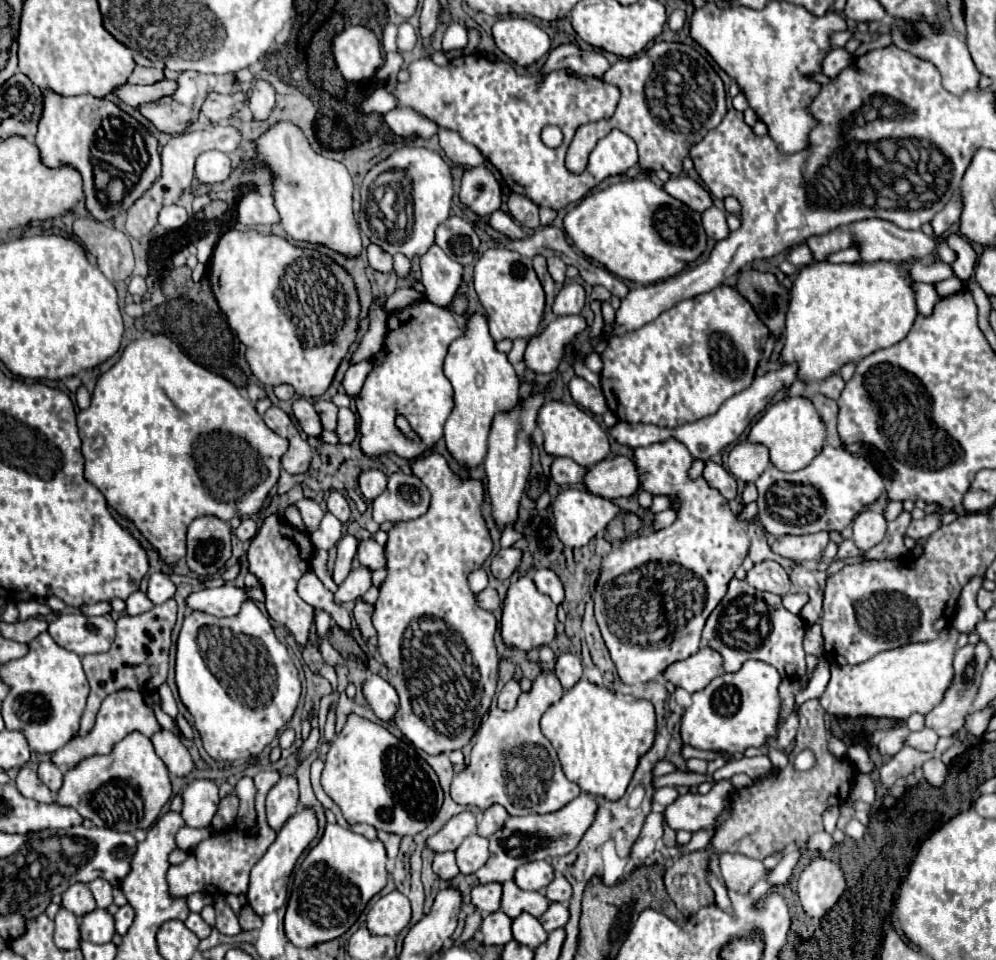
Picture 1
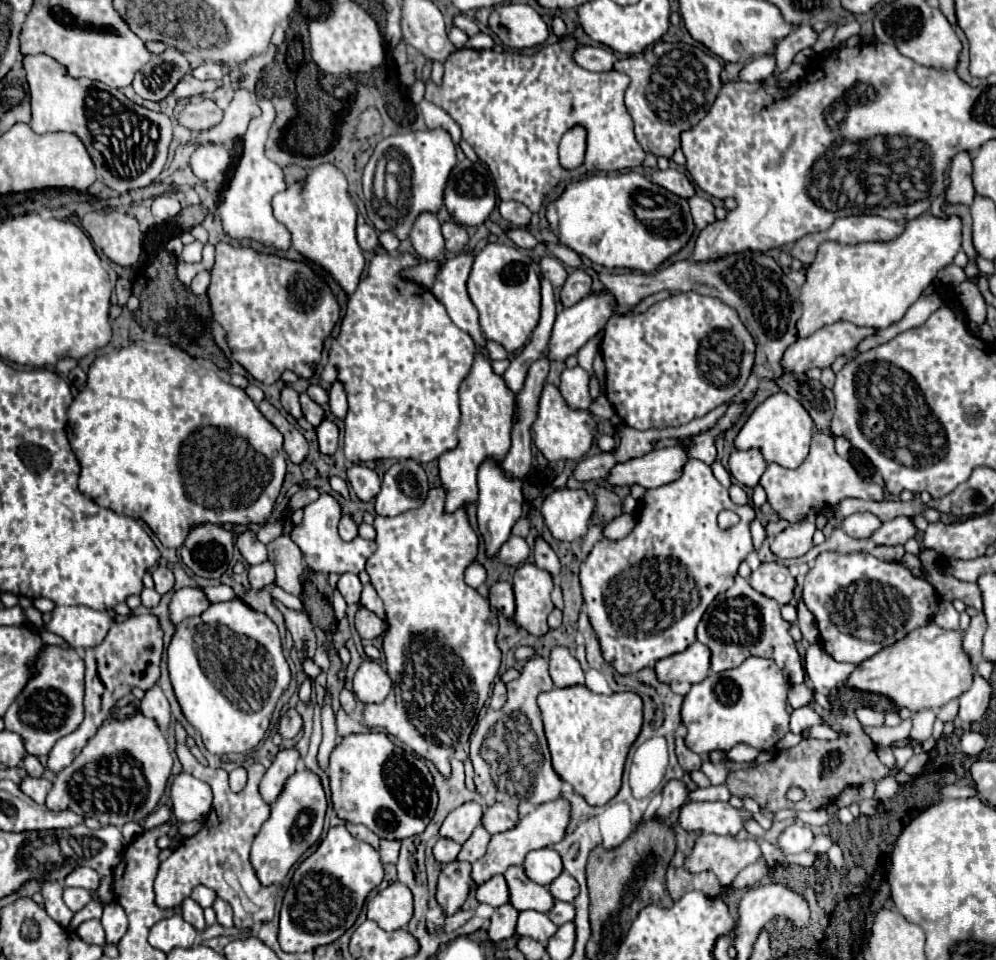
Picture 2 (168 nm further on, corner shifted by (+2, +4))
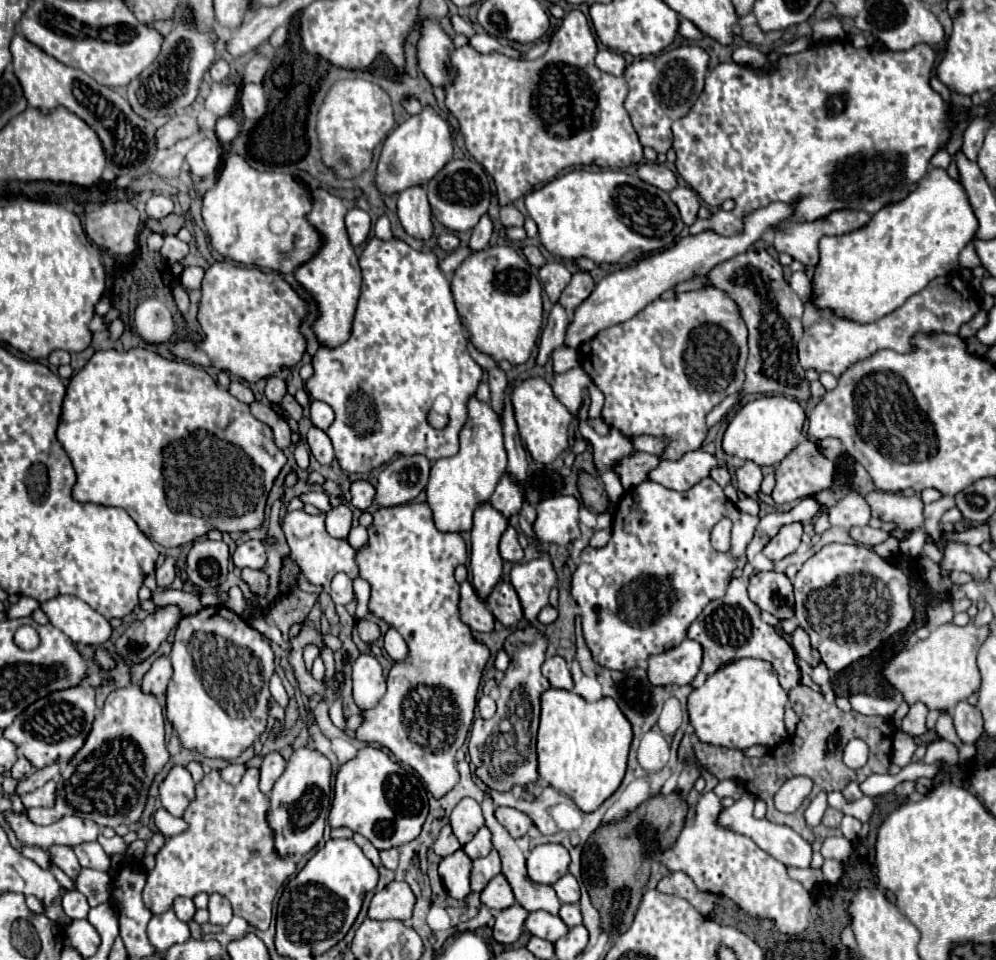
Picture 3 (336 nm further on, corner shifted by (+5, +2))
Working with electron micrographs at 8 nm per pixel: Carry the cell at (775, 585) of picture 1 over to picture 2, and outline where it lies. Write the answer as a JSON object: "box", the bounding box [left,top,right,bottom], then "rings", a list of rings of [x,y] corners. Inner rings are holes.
{"box":[749,562,795,604],"rings":[[[777,562],[761,564],[757,570],[753,570],[749,582],[757,592],[765,594],[767,598],[773,598],[779,604],[789,604],[793,600],[795,578],[791,576],[789,568]]]}

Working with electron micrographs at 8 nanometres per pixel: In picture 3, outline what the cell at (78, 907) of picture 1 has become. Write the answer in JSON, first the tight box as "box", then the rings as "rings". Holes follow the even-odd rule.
{"box":[62,890,88,918],"rings":[[[72,890],[72,892],[66,892],[64,898],[62,898],[62,908],[64,908],[64,914],[68,918],[86,918],[88,916],[88,902],[84,898],[84,894],[80,894],[78,890]]]}

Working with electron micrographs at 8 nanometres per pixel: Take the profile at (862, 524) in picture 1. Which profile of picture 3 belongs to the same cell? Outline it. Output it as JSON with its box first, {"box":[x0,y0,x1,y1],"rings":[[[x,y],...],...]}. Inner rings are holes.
{"box":[828,490,870,528],"rings":[[[852,490],[846,498],[842,498],[836,506],[828,512],[830,524],[840,528],[854,528],[854,526],[866,526],[870,522],[870,506],[864,502],[864,496]]]}

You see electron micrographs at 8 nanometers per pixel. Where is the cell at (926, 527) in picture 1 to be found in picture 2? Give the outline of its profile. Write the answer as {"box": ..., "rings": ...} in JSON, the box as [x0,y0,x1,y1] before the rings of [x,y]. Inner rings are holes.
{"box":[871,516,917,546],"rings":[[[899,516],[895,520],[883,522],[879,530],[871,534],[871,540],[875,544],[885,544],[885,546],[895,546],[895,544],[905,544],[909,538],[913,538],[917,528],[907,516]]]}

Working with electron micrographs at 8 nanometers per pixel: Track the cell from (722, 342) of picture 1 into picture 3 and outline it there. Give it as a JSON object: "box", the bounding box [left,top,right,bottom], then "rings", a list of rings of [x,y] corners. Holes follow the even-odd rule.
{"box":[580,288,748,460],"rings":[[[700,288],[676,294],[670,300],[654,300],[634,318],[598,332],[580,346],[580,364],[606,396],[602,418],[608,426],[618,428],[626,438],[640,434],[666,436],[668,448],[662,458],[678,460],[684,452],[696,450],[704,442],[708,434],[706,414],[726,396],[740,390],[748,356],[746,338],[748,330],[732,298],[720,290]]]}

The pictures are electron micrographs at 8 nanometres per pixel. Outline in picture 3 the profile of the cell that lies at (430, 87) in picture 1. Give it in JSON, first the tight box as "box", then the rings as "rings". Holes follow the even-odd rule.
{"box":[446,10,644,206],"rings":[[[580,10],[564,16],[564,22],[550,40],[544,56],[536,60],[514,60],[504,54],[480,54],[472,46],[452,52],[452,80],[446,90],[446,108],[458,118],[466,150],[494,178],[500,206],[512,204],[532,192],[536,186],[550,182],[562,170],[574,166],[628,168],[644,162],[642,144],[624,110],[628,84],[620,76],[600,72],[594,66],[596,40],[588,20]]]}

